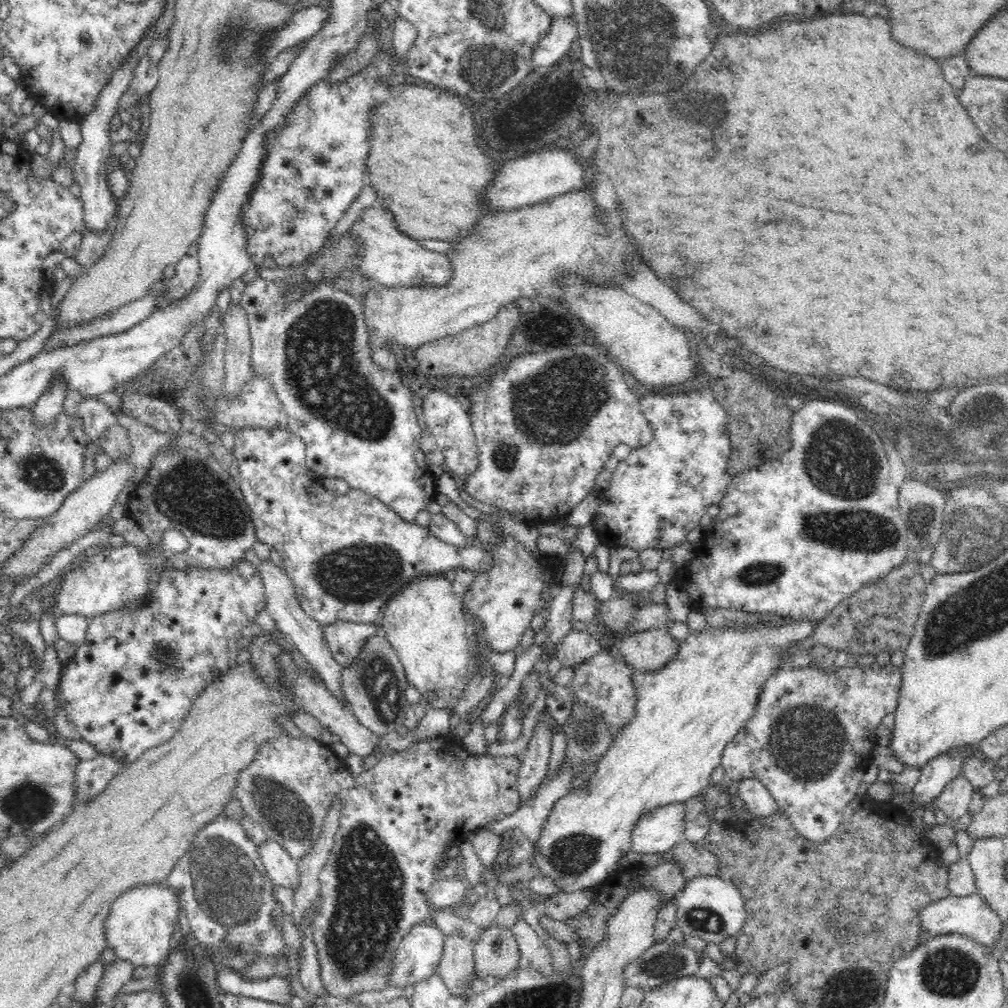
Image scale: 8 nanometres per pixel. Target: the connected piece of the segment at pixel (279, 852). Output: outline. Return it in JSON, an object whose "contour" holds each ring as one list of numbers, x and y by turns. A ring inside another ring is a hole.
{"contour":[[269,838,262,846,258,846,258,852,275,886,291,888,294,891,298,888,300,882,298,863,279,842]]}

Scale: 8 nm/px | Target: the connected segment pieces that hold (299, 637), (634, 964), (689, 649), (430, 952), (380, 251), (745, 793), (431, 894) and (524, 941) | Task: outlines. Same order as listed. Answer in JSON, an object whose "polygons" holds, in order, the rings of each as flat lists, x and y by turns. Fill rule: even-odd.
{"polygons":[[[268,558,261,561,258,568,265,590,265,606,266,610,276,622,276,628,284,633,286,640,303,654,307,662,317,676,323,680,328,690,346,707,349,707,348,701,344,698,344,693,340,689,340,676,342,676,342,668,338,661,334,658,326,639,324,639,324,627,319,625,316,620,308,616,301,607,298,597,296,597,295,586,291,578,285,573,284,568,274,565]],[[667,939,663,943,655,943,642,956,639,956,638,960,632,960,626,968,626,972,624,972,626,987,641,988,646,992,680,978,695,975,700,968,697,953,684,942,678,945]],[[786,617,786,624,780,626,765,626,765,624,756,624,756,626,748,626,748,628,718,628,708,627,703,632,696,632,696,634,689,634,686,640,679,642,679,647,676,658,666,663,661,669,655,671,642,672,635,670,632,674,634,679,634,687,636,687,636,716,633,716,632,722,628,722,618,736,613,740,612,746,606,751,606,754,600,758,598,769,596,773,588,780,588,784,580,790,570,792,559,798,552,807,550,816,544,822,544,830,540,832,540,838,534,843,535,852,531,860,540,868,540,874,552,877,558,885,558,892,569,893,576,892,587,888,596,888,604,882,614,871,620,870,618,861,622,858,624,852,631,850,631,836,635,829,636,821,643,817,643,814,650,812,659,806,664,806,670,803,685,803,693,796,700,794,704,788,708,788,712,784,712,776,714,770,719,770,721,767,721,760,726,744,733,740,737,732,744,728,744,724,754,716,758,698,764,684,768,678,776,672,780,665,780,656,788,646,794,646,796,642,806,640,815,630,816,623,812,620,801,620,800,618]],[[430,921,413,926,396,950,389,986,405,989,431,978,442,959,444,938]],[[374,205,365,208,361,217,350,228,352,235,358,239,358,245,361,250,358,250,358,260,361,260,360,265,356,266,367,279,368,282,375,284,379,287,398,288,402,286,440,286,448,284,448,280,452,280,452,263,450,258,445,253,438,253,430,251,422,245,418,244,406,233,400,231,396,227,396,221,392,220,392,212,381,205]],[[744,779,738,782,737,795,744,800,745,807,756,817,768,817,779,811,772,793,758,779]],[[448,877,446,880,435,880,426,892,426,899,428,899,433,911,437,911,460,903,466,892,468,892,468,881,466,879]],[[520,918,511,929,518,943,523,962,530,964,532,969,536,969,542,977,555,976,550,951,546,950,543,941,530,925]]]}

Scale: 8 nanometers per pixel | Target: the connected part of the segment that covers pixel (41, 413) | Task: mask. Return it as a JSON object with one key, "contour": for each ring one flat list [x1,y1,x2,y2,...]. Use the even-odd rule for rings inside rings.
{"contour":[[56,378,54,384,40,396,32,407,35,424,39,424,42,428,50,426,56,420,56,416,64,412,62,404,67,392,63,378]]}

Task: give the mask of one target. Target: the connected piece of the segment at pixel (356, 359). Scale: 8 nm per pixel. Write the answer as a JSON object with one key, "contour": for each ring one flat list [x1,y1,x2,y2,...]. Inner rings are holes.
{"contour":[[258,277,256,280,247,283,239,305,247,312,247,321,250,327,252,345,250,357,251,372,252,375,263,376,263,378,267,378,272,383,274,392,288,415,289,429,304,441,306,464,316,477,320,479,325,477,343,478,350,486,350,489,366,492,369,496,379,499,380,502,388,505,388,508,396,512,396,515,400,516,404,521,416,523,417,514,421,510,425,510,438,494,438,478,434,477,429,468,418,467,416,461,414,461,414,454,416,454,416,450,420,449,421,438,426,429,418,420,410,390,402,384,400,374,398,372,384,371,379,364,374,362,370,345,368,345,369,335,361,303,359,292,342,292,334,281,318,280,318,282,298,282,298,284,293,284,293,281,288,281,288,279,270,281],[292,292,299,292,301,296,289,302,287,297]]}

